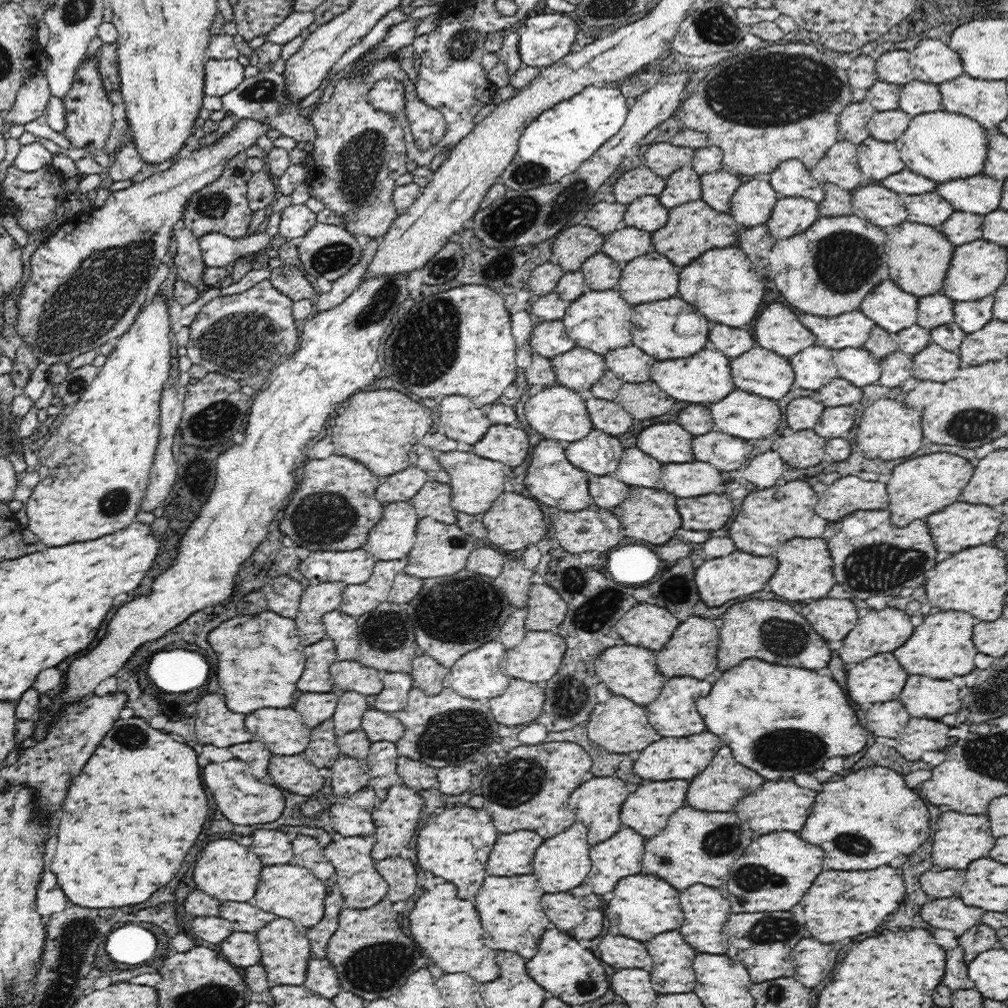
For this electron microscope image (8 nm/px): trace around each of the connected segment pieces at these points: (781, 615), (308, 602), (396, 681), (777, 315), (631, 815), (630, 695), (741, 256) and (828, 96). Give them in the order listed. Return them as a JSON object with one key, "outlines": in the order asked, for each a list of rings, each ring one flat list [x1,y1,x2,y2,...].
{"outlines":[[[746,600,734,604,724,614,718,644,718,672,724,672,746,658,768,660,770,664,820,670,830,662,828,644,816,634,808,620,778,600]],[[337,582,310,583,305,587,294,618,302,644,310,646,327,638,323,614,338,610,346,587,347,584]],[[383,673,383,689,375,699,376,710,395,713,406,708,408,692,413,688,411,673]],[[770,304,754,324,754,338,762,348,790,358,816,344,816,338,800,323,796,312,784,304]],[[663,780,639,785,628,795,621,806,621,823,624,827,633,828,646,839,656,836,663,828,666,828,668,818,672,812,684,807,684,800,688,792,688,780]],[[632,645,613,646,604,650,596,659,595,673,614,695,620,695,632,702,647,707,662,692,666,678,658,672,657,651]],[[716,248,704,252,680,274,680,296,696,306,708,320,740,328,750,324,764,298,764,280,752,270,752,262,740,248]],[[793,41,784,46,784,44,771,45,767,48,757,49,746,53,736,53,732,58,720,62,718,66,709,68,709,73,700,81,691,95,685,96,682,106,676,111,678,118,684,123,686,129,698,132,705,132,709,138,709,144,721,148,723,152,722,169,735,175,756,176,756,174,770,174,780,163,785,160,796,159,802,161,807,169,815,167,821,158,824,158,825,152,840,139,839,136,839,115,846,106,849,106,853,100,851,97,851,88,847,77,847,71,838,68,834,63,836,55,826,52,820,52,813,44,806,42]]]}

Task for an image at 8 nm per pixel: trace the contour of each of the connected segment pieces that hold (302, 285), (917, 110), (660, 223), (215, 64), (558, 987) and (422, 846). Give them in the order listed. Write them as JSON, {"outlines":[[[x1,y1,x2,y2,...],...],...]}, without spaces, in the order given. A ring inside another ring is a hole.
{"outlines":[[[292,265,271,270,269,280,278,292,287,296,292,302,304,299,315,299,312,284,306,279,305,273]],[[916,79,902,85,899,110,906,112,912,118,928,112,943,111,939,85]],[[640,196,627,204,624,215,624,226,653,233,662,228,669,219,669,208,666,208,659,196]],[[207,59,204,67,204,96,224,96,244,79,244,67,237,59]],[[556,928,546,930,539,942,538,954,526,966,529,975,545,988,549,996,563,1000,571,1006,604,996,608,990,608,978,604,973,603,962,596,958,590,949,583,948,574,938]],[[460,805,446,807,442,814,429,817,428,824,418,832,418,862,434,876,442,876,444,880,454,882,462,900,472,900,486,878,486,862,496,836,498,832,486,810]]]}

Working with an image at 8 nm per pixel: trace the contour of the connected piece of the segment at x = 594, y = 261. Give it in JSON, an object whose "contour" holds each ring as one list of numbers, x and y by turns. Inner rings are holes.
{"contour":[[599,253,590,256,581,266,585,283,590,291,607,291,616,288,623,265]]}

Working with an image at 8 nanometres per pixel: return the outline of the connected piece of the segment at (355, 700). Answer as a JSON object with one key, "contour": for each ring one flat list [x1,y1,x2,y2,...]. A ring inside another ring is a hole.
{"contour":[[344,691,333,714,337,733,349,733,361,728,363,714,368,710,366,695]]}

